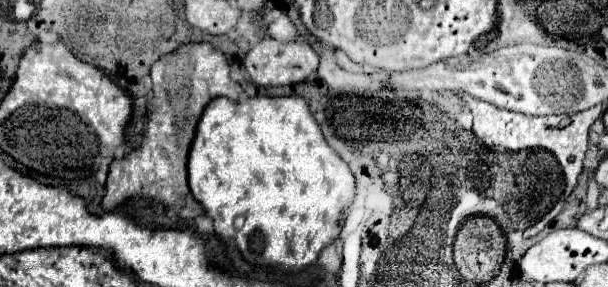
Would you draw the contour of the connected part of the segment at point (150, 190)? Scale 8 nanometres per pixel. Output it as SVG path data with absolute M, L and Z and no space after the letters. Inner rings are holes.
M205 42L187 44L163 56L159 62L153 64L151 80L155 112L147 122L147 134L139 150L121 160L113 160L101 208L115 210L127 200L139 196L155 200L165 208L173 208L185 220L195 220L203 212L187 186L187 156L195 138L199 118L205 106L217 96L239 100L241 86L229 78L227 58Z

